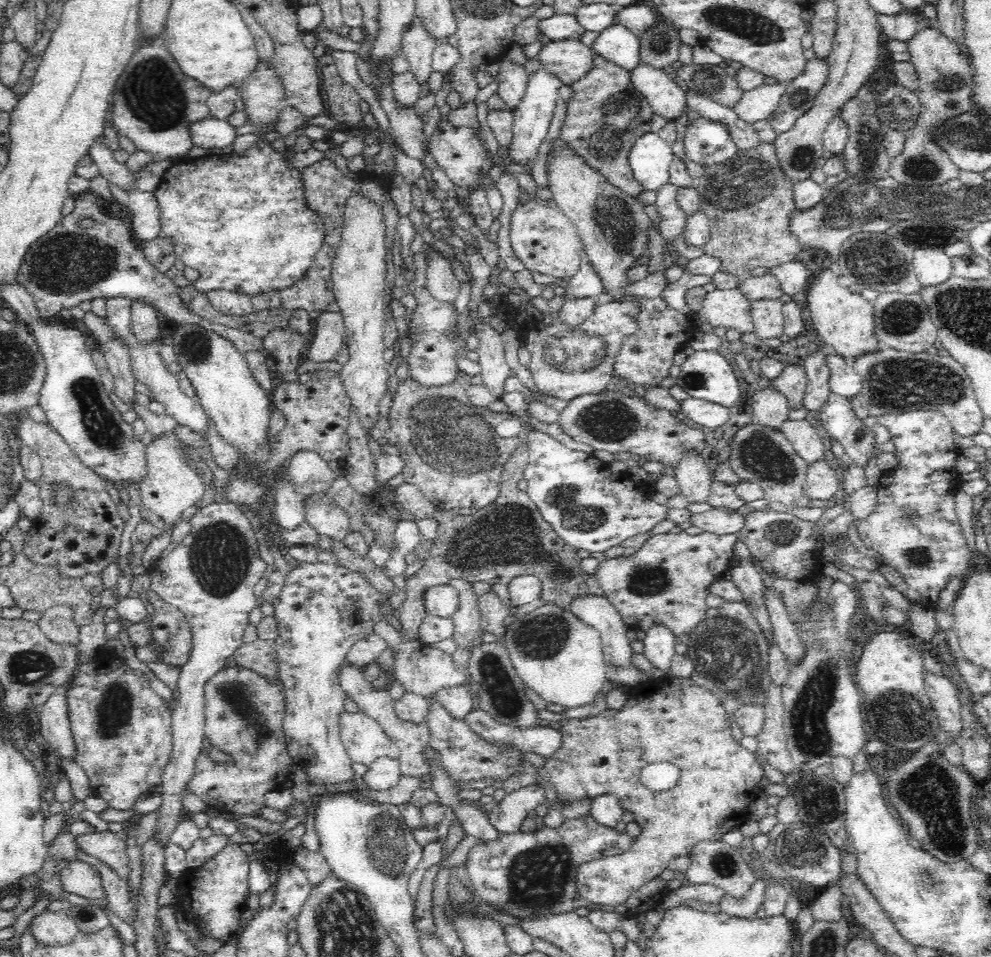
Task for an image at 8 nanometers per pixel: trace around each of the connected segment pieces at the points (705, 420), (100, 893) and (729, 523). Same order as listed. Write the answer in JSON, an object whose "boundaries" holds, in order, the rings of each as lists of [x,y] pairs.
{"boundaries":[[[[687,397],[681,403],[682,416],[699,428],[715,429],[730,420],[729,407],[692,397]]],[[[74,860],[61,871],[60,883],[64,891],[98,900],[105,896],[101,874],[92,865]]],[[[714,509],[701,514],[694,514],[690,522],[704,532],[718,535],[738,535],[738,532],[746,527],[746,517],[744,518],[742,514],[729,509]]]]}

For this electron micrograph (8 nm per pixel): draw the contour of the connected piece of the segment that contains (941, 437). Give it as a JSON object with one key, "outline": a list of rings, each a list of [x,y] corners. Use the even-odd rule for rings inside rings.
{"outline":[[[914,410],[906,414],[883,414],[871,422],[885,426],[891,432],[898,466],[884,472],[877,485],[877,500],[874,513],[858,525],[859,537],[868,550],[879,553],[882,563],[896,568],[904,578],[907,597],[913,603],[935,608],[939,594],[955,578],[964,578],[969,572],[968,559],[971,550],[956,514],[953,492],[962,484],[956,479],[956,460],[962,455],[962,448],[956,444],[956,433],[943,414],[932,411]],[[913,510],[914,519],[906,519],[904,512]]]}

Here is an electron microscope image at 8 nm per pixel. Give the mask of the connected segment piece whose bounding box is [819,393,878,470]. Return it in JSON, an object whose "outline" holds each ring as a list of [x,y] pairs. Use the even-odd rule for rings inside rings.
{"outline":[[[831,393],[826,404],[819,409],[824,433],[839,442],[850,462],[866,470],[872,460],[878,458],[878,446],[870,429],[870,422],[854,413],[850,399]]]}

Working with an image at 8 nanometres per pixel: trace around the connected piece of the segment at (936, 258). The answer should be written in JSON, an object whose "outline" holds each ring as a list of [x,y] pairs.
{"outline":[[[922,250],[914,252],[913,272],[923,288],[932,288],[944,284],[952,276],[952,261],[940,250]]]}

